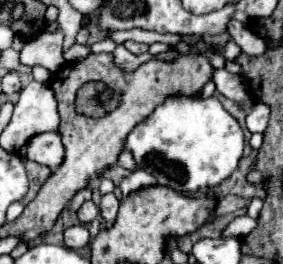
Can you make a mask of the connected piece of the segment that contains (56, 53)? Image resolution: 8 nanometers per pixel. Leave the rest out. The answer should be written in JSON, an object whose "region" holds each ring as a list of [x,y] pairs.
{"region":[[[60,28],[54,32],[42,32],[24,44],[20,60],[22,64],[28,66],[36,66],[36,64],[44,66],[52,74],[56,74],[56,70],[60,70],[66,64],[62,56],[62,42],[64,42],[64,32]]]}

